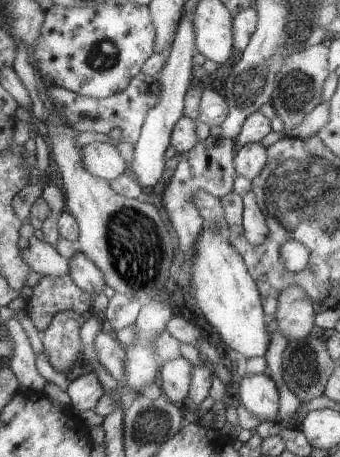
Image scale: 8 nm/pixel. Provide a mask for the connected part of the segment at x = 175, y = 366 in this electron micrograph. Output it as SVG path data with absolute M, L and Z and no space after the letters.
M182 357L169 359L159 368L157 380L162 393L176 405L182 405L189 393L193 366Z

